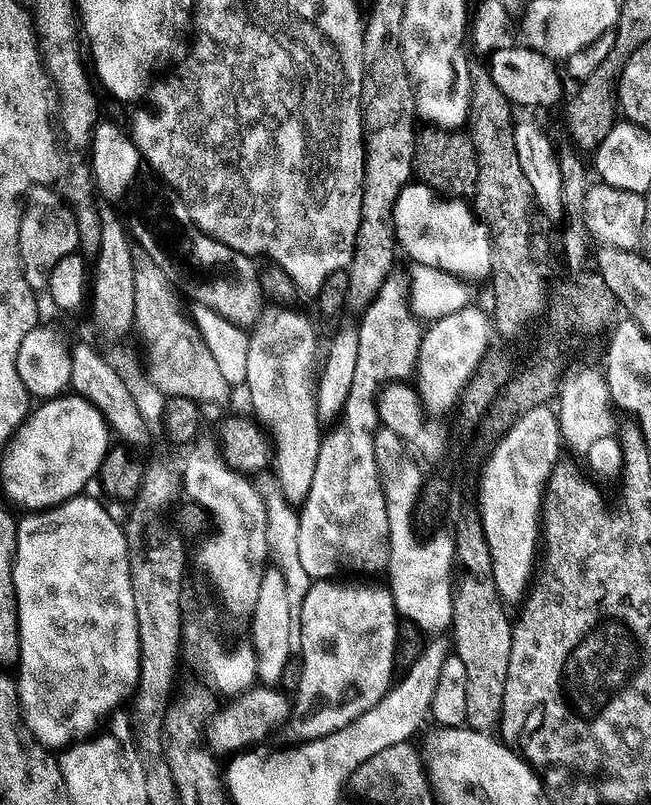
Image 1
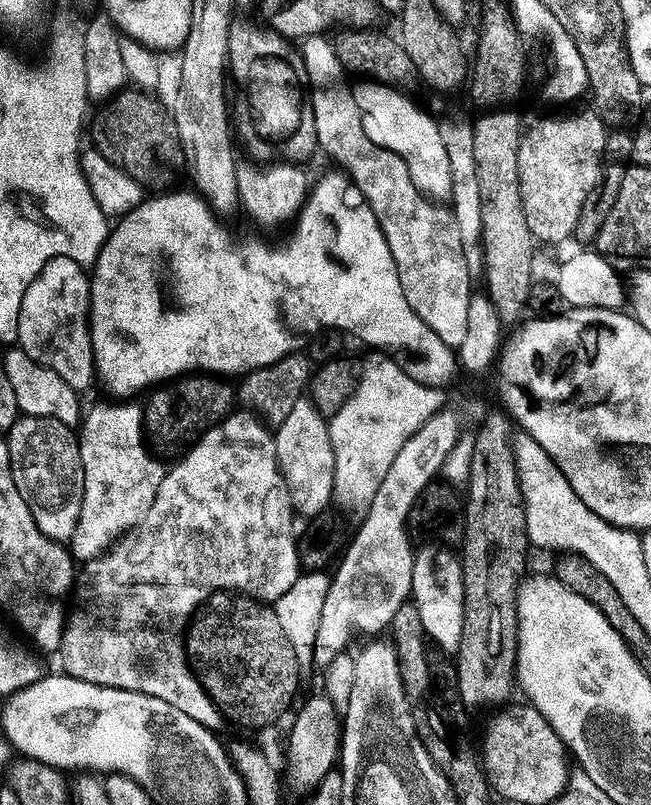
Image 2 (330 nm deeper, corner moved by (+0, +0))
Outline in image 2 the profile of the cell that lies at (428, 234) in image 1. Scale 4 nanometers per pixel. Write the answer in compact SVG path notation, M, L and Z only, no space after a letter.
M360 82L362 84L355 85L354 91L352 93L352 97L354 98L354 102L358 102L358 110L362 114L362 118L364 119L364 125L366 126L366 134L370 134L370 138L375 142L378 146L382 146L386 150L390 150L394 154L398 154L402 159L406 162L406 166L409 167L410 170L410 178L414 178L414 182L418 186L418 190L423 192L425 196L437 201L444 202L444 199L448 200L452 195L452 171L450 170L450 154L446 152L446 142L442 142L442 130L440 129L437 117L432 117L430 113L423 112L422 109L419 108L418 105L415 104L414 101L411 100L408 96L403 96L401 89L399 87L392 87L388 84L375 83L375 82Z

